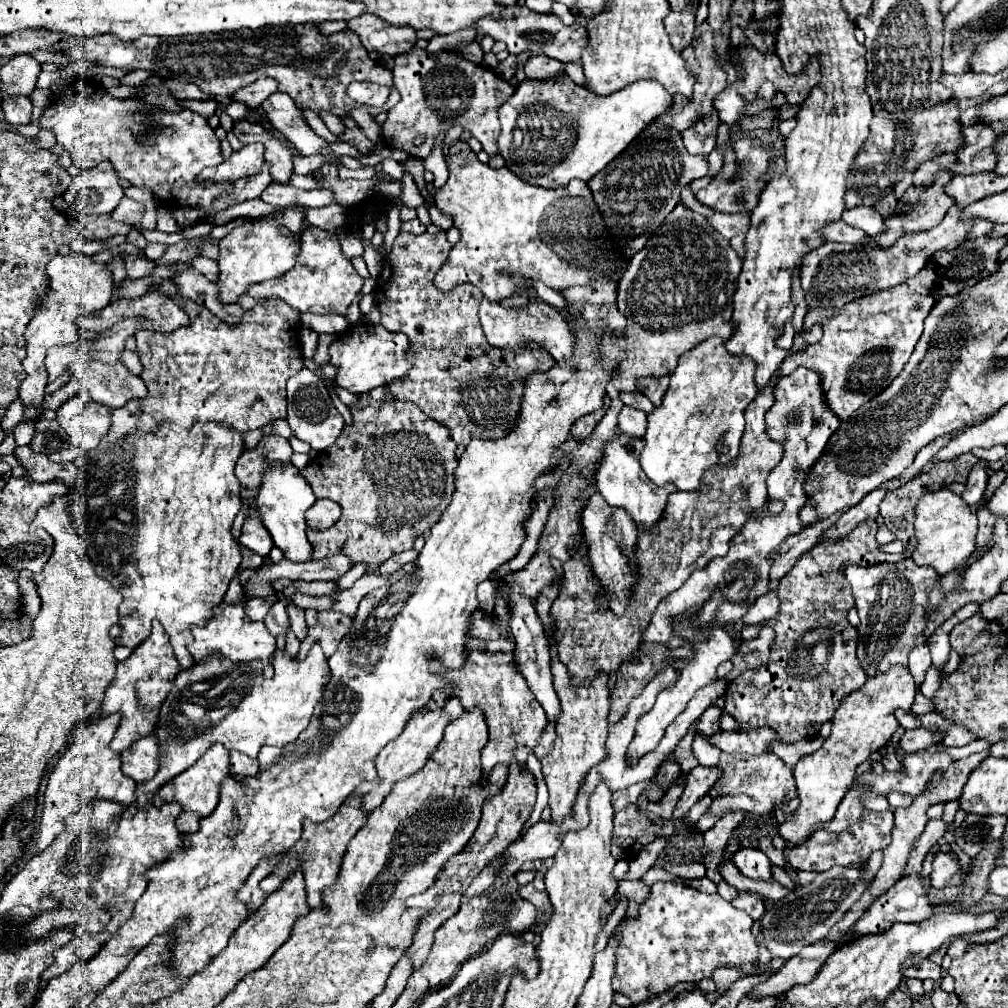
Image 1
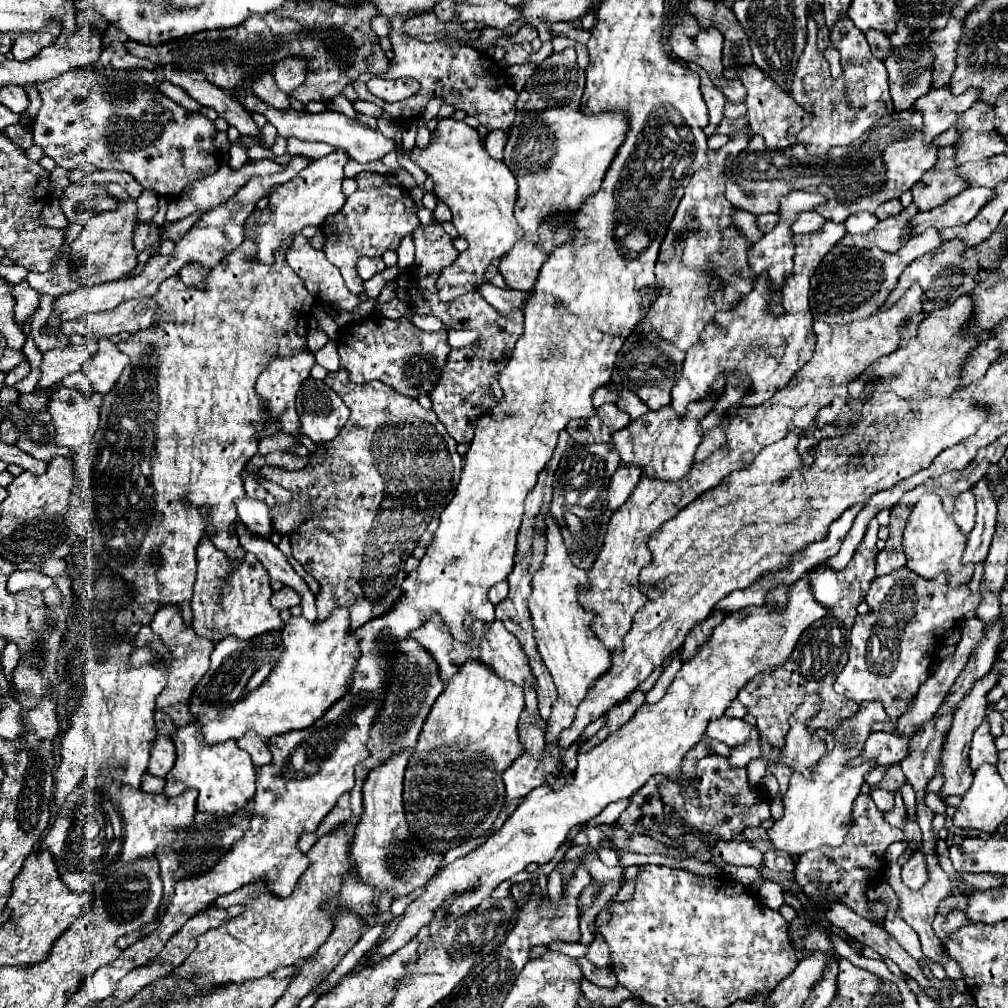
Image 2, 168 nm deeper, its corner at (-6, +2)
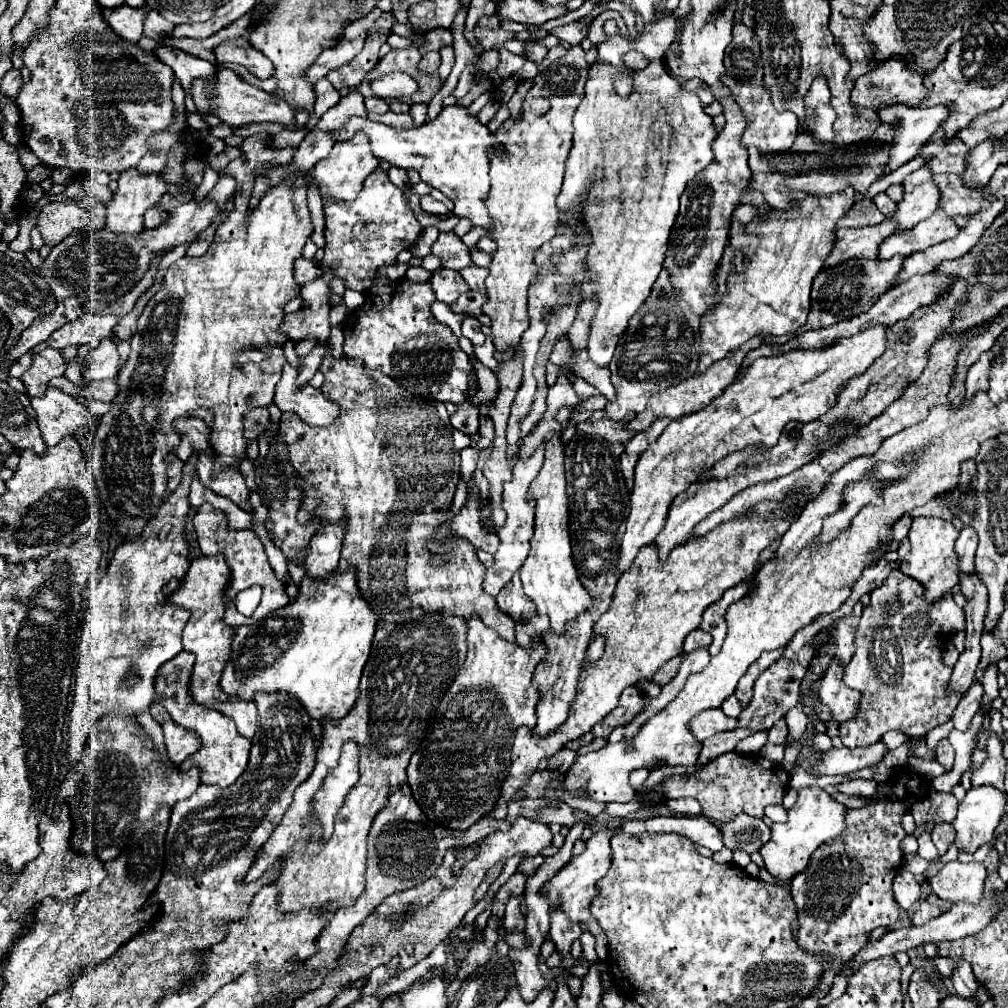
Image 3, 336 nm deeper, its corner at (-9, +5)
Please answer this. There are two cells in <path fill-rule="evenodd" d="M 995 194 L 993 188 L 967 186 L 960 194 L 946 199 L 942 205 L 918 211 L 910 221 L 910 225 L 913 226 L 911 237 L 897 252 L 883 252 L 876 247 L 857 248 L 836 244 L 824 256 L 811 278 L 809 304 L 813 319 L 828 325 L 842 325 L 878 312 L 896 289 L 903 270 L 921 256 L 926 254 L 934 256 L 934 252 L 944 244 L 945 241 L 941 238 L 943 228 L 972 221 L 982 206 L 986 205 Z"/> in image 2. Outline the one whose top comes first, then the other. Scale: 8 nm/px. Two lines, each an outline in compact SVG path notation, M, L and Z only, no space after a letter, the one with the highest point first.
M988 187L965 188L960 194L952 195L942 205L930 210L918 211L910 221L913 226L911 235L923 233L926 229L954 227L973 220L982 206L986 205L996 194L995 189Z
M932 228L926 229L923 233L911 235L904 246L893 253L883 252L876 247L857 248L836 244L824 256L811 278L809 304L813 319L828 325L842 325L878 312L896 289L903 270L921 256L926 254L934 256L934 252L944 242L941 231Z

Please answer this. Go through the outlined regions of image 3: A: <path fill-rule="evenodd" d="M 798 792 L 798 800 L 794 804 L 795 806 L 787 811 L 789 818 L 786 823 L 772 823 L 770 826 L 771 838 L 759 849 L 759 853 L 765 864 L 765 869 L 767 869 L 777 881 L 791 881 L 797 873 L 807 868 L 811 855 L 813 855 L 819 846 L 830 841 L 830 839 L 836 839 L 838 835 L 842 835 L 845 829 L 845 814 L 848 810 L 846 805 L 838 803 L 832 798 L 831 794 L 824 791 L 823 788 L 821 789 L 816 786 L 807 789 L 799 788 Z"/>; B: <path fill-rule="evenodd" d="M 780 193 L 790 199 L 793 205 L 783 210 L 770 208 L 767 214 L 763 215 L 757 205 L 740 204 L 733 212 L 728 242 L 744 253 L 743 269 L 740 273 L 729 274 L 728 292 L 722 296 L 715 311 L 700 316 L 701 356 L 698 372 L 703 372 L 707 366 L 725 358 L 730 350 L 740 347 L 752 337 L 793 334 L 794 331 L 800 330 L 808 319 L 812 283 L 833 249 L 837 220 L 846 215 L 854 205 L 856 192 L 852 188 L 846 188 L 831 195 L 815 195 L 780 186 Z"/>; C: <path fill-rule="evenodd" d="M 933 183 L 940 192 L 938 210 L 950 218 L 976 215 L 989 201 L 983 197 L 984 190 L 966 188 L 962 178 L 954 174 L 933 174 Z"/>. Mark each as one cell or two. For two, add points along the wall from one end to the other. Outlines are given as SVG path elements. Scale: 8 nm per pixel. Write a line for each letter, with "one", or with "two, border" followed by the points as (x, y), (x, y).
A: one
B: one
C: one

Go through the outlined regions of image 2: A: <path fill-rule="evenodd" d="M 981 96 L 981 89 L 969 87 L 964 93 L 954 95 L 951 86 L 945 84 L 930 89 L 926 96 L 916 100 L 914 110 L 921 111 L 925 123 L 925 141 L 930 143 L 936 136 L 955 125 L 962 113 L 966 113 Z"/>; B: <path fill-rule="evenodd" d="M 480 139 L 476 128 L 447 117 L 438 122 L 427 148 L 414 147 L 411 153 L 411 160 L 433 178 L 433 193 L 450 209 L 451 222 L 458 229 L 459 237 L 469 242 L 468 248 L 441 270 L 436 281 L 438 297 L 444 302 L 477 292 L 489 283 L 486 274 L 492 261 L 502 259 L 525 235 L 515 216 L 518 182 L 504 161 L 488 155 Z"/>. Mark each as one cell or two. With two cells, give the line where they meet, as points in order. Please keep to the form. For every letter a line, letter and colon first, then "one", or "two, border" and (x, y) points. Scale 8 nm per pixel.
A: one
B: one

